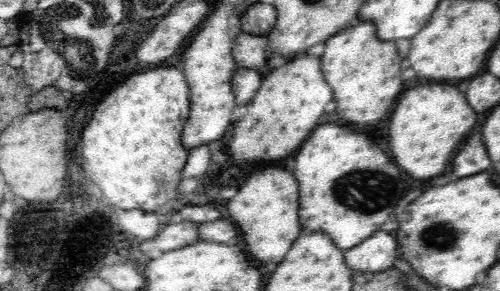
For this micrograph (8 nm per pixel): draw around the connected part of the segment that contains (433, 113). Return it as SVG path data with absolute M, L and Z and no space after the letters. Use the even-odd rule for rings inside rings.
M420 84L406 90L394 108L390 122L390 150L394 162L410 176L426 180L444 172L456 148L464 144L472 128L478 124L478 114L466 102L464 92L456 86Z

